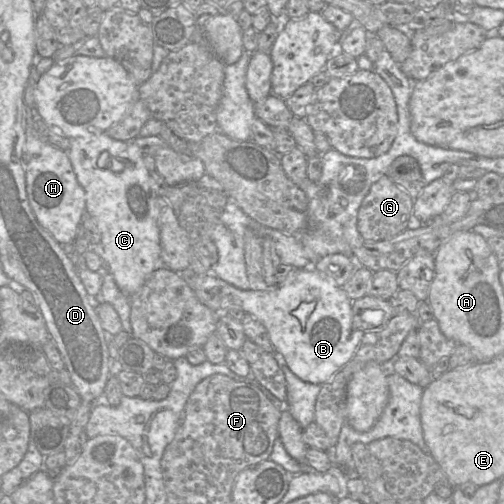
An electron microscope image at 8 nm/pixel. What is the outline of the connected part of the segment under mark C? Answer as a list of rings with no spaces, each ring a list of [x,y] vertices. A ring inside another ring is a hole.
[[[91,127],[91,133],[99,134],[89,138],[70,139],[71,145],[68,157],[79,184],[85,191],[86,215],[96,222],[100,234],[101,244],[105,252],[106,266],[113,276],[119,289],[127,296],[133,295],[144,284],[145,280],[158,268],[166,267],[161,261],[160,229],[158,225],[158,193],[157,186],[145,165],[142,150],[133,141],[115,140]],[[102,153],[107,153],[113,162],[128,161],[121,171],[109,167],[99,168],[98,159]]]

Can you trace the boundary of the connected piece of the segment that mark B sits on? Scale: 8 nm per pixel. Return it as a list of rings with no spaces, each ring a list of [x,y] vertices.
[[[312,268],[295,270],[284,284],[262,291],[237,289],[214,274],[199,275],[191,271],[179,274],[185,277],[198,300],[216,314],[224,314],[228,308],[240,308],[258,320],[266,328],[275,351],[284,357],[289,369],[304,382],[323,385],[330,381],[353,357],[365,334],[352,326],[352,300],[345,291],[328,276]]]

